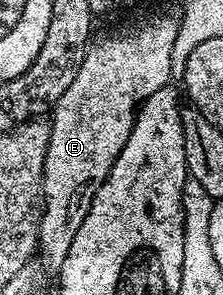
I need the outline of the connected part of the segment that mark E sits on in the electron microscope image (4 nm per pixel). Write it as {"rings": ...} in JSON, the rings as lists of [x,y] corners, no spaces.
{"rings":[[[179,16],[152,17],[141,25],[132,25],[129,29],[122,30],[121,33],[108,33],[101,41],[93,40],[82,59],[81,70],[78,75],[74,75],[74,83],[67,87],[54,104],[54,112],[50,117],[50,143],[46,147],[42,179],[44,203],[40,209],[38,227],[38,261],[40,257],[39,264],[44,264],[52,275],[59,274],[66,259],[66,251],[70,251],[70,243],[74,243],[74,235],[78,235],[78,227],[82,227],[82,219],[86,219],[90,211],[96,189],[108,178],[122,147],[126,147],[126,139],[130,139],[130,131],[136,122],[136,110],[146,98],[154,95],[154,91],[173,80],[170,51],[172,44],[178,39],[179,30]]]}

